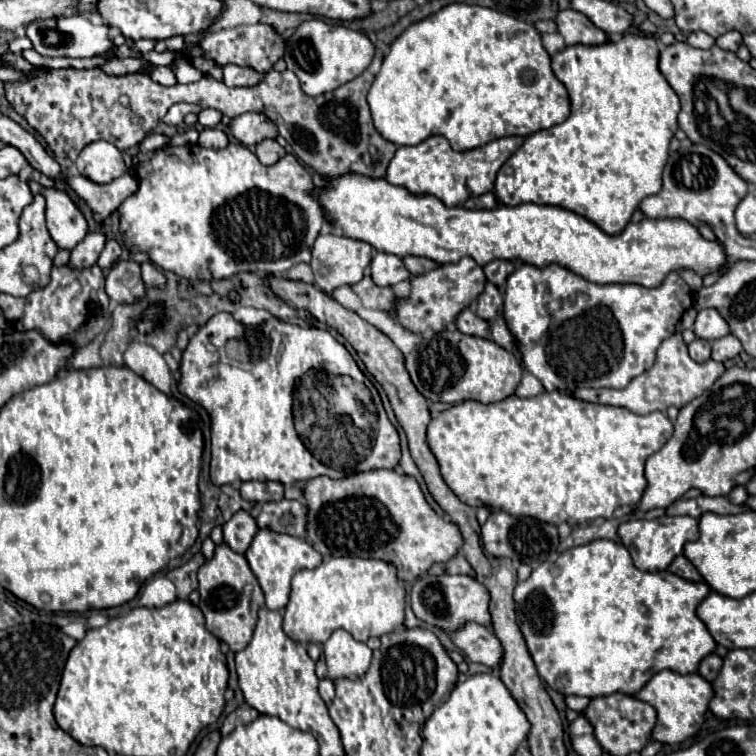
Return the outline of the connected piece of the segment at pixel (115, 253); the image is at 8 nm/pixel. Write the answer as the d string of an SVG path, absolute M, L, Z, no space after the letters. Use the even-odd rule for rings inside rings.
M109 240L109 242L105 244L99 260L97 260L97 266L99 266L101 270L111 268L111 266L117 262L119 256L121 256L121 244L119 244L117 240Z

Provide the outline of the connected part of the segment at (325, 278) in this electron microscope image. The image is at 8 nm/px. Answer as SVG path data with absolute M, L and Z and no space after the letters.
M319 234L311 248L311 270L315 276L315 286L327 294L331 294L339 286L357 284L363 278L369 262L371 262L371 246L363 240L355 240L349 236Z

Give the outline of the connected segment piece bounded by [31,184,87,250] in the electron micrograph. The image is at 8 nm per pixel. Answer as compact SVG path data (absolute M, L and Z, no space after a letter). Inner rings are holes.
M31 184L33 194L41 192L47 200L47 228L55 244L63 250L75 248L87 234L87 222L67 192L55 188L39 188L39 184Z

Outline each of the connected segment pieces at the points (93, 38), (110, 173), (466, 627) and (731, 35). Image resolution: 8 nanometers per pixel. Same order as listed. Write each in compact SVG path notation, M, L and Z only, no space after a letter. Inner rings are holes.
M73 16L75 24L57 24L55 18L33 20L27 24L27 38L33 42L35 52L47 58L91 58L113 48L113 42L107 38L109 28L105 24L95 24L83 16Z
M105 140L87 144L81 150L79 158L75 160L75 166L81 176L97 184L109 184L111 180L119 178L127 170L123 162L123 154L117 150L117 146Z
M465 622L461 628L447 632L453 644L467 654L469 660L485 664L489 668L497 668L501 662L501 644L495 638L495 634L477 624L477 622Z
M727 32L723 36L717 38L717 46L729 52L737 52L737 48L741 46L741 34L739 32Z

